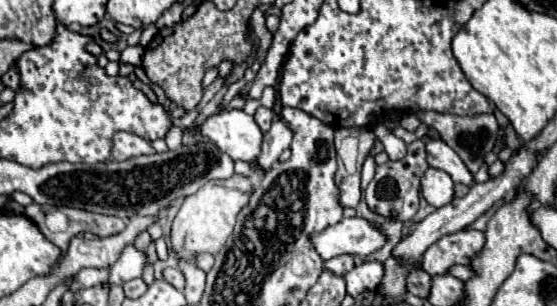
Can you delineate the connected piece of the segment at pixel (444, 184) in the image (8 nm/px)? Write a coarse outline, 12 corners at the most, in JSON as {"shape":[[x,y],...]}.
{"shape":[[429,168],[421,176],[421,192],[433,208],[453,200],[447,172]]}

